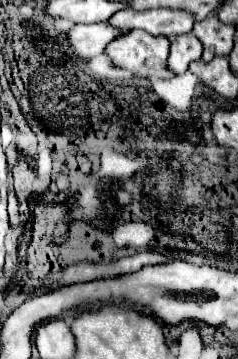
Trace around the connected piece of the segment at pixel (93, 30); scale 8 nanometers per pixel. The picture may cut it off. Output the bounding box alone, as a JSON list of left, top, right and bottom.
[67,22,129,60]

